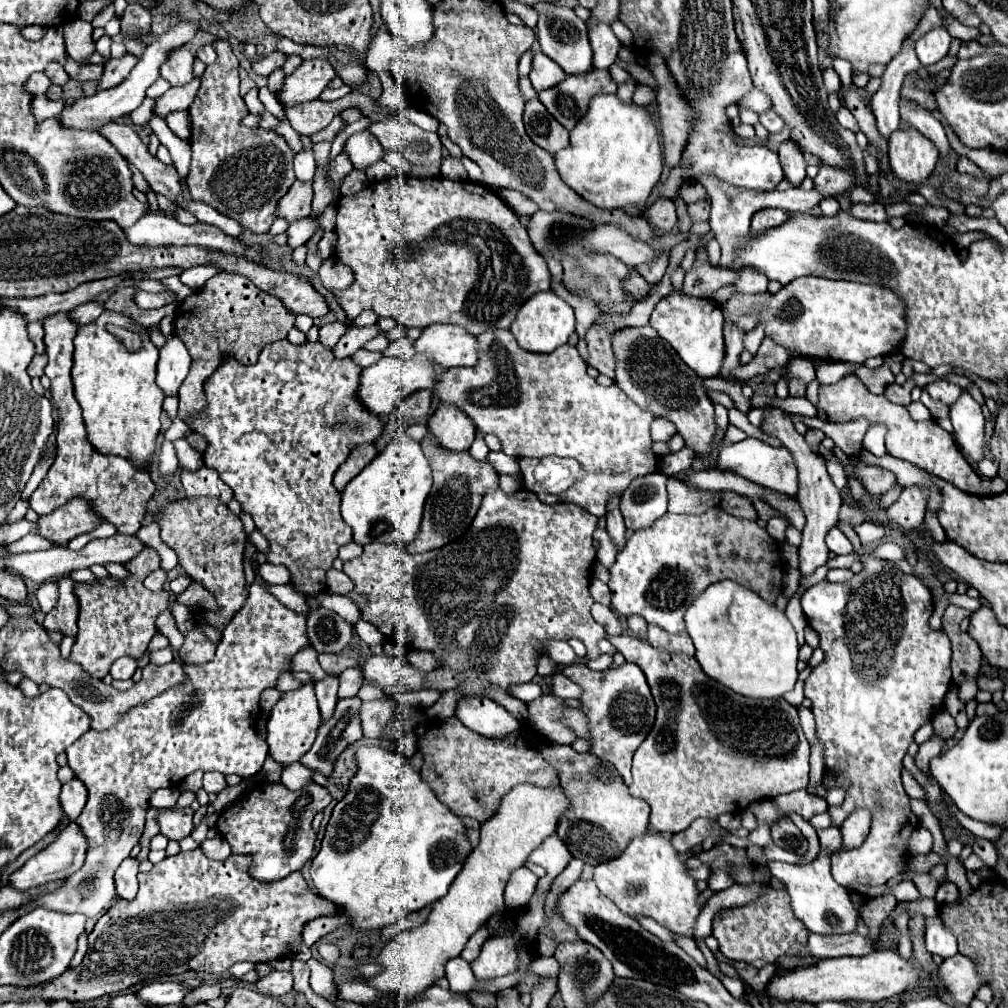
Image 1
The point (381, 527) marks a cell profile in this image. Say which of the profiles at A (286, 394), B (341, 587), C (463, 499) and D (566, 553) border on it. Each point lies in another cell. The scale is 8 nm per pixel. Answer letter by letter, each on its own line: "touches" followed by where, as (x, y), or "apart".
A: touches (344, 519)
B: apart
C: touches (428, 493)
D: touches (385, 542)

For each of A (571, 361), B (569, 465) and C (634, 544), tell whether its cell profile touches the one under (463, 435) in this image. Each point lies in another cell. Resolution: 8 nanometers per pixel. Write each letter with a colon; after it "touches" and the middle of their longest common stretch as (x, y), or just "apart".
A: touches (462, 412)
B: apart
C: apart

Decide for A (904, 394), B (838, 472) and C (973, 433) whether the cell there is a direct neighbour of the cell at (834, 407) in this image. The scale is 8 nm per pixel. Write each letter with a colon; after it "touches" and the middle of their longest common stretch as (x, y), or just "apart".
A: touches (892, 402)
B: apart
C: touches (958, 447)

